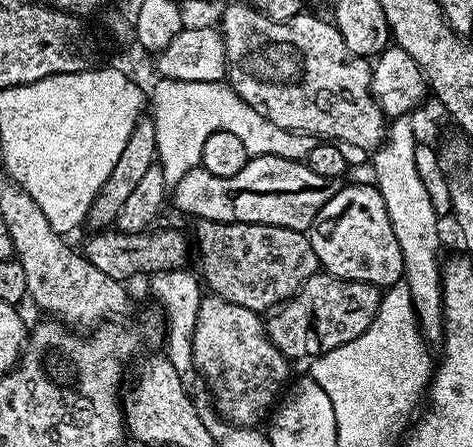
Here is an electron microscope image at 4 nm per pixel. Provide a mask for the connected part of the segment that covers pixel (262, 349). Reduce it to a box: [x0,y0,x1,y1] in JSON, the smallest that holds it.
[192,294,291,427]

